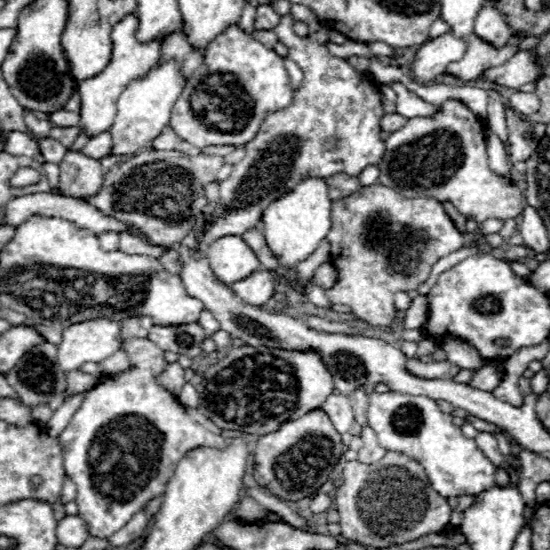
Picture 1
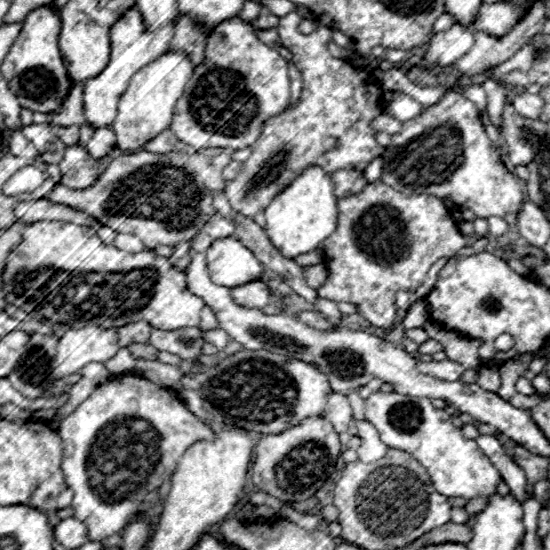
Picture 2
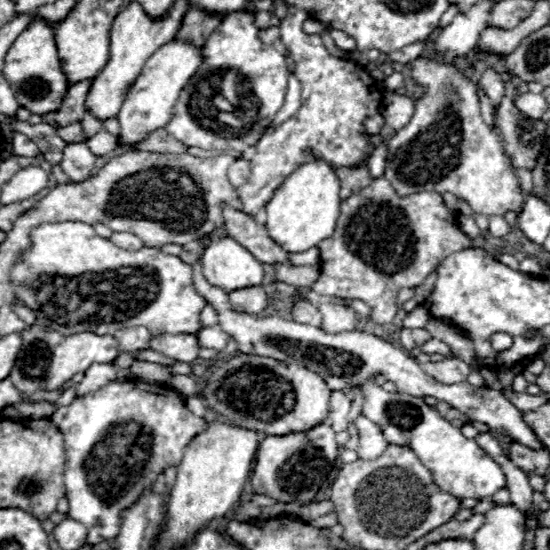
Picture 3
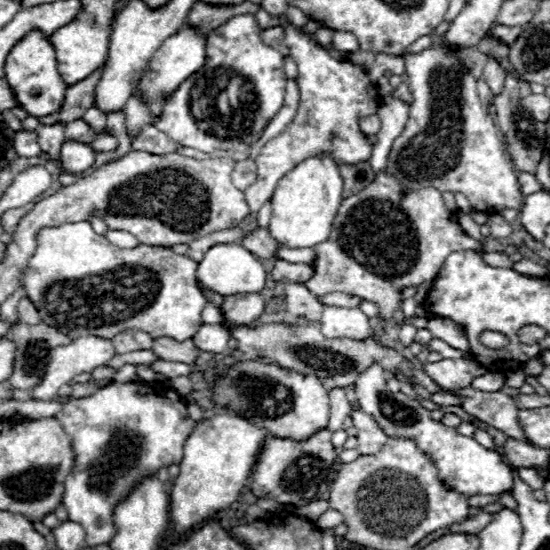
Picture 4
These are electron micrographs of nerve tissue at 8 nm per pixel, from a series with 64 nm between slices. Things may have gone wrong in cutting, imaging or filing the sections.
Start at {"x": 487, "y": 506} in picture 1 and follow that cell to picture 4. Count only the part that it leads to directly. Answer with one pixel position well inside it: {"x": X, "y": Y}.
{"x": 501, "y": 540}

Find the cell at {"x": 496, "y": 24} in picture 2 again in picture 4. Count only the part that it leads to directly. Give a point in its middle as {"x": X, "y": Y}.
{"x": 520, "y": 10}

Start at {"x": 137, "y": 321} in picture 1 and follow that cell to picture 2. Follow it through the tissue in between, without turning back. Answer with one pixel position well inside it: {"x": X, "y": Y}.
{"x": 135, "y": 333}

